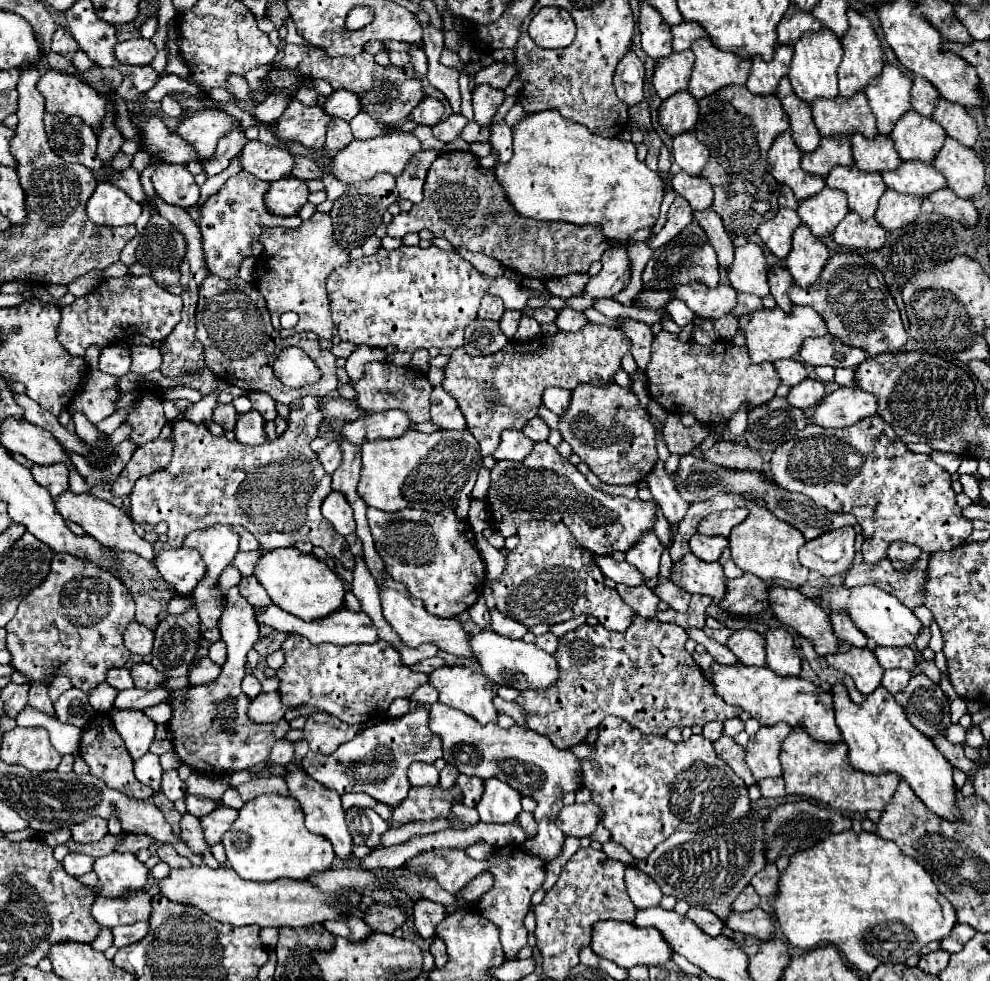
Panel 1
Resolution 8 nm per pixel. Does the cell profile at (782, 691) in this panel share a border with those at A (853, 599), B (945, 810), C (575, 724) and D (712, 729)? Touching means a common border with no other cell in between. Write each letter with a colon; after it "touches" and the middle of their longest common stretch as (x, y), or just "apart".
A: apart
B: touches (834, 714)
C: touches (724, 698)
D: apart

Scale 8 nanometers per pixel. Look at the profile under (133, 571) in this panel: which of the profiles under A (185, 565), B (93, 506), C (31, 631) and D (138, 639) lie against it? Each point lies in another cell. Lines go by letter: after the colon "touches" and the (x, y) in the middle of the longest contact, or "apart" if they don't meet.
A: touches (163, 577)
B: touches (128, 550)
C: touches (126, 589)
D: touches (144, 625)

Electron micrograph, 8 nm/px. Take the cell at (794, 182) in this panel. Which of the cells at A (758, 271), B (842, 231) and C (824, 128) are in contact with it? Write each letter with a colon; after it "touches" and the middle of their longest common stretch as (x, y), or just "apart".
A: apart
B: apart
C: apart

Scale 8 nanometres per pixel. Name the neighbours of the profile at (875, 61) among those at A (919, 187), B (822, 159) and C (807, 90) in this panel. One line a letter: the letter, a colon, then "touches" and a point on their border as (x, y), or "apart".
A: apart
B: apart
C: touches (838, 66)

